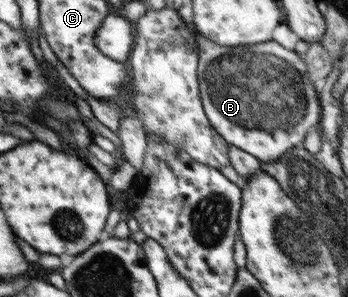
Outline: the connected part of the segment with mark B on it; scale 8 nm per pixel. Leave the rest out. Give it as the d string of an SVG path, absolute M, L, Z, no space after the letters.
M196 33L196 41L199 53L199 94L202 105L211 126L229 145L251 153L259 161L273 163L288 150L301 145L307 133L320 122L322 118L320 102L308 77L307 65L301 54L288 50L277 42L229 48L211 42L199 33Z

